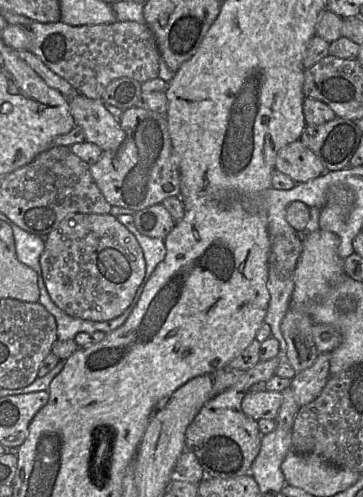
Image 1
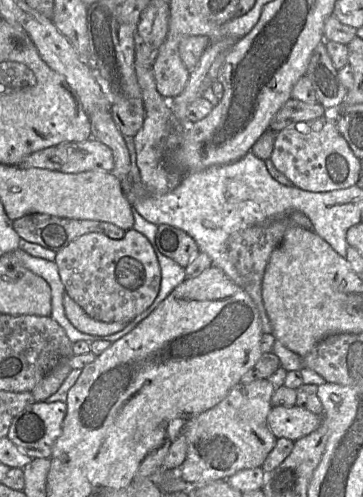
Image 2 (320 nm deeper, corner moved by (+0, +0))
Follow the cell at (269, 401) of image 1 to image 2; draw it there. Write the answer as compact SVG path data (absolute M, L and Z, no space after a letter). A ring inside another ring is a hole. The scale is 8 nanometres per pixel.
M298 405L292 407L273 406L267 416L271 432L278 438L296 441L315 431L321 417Z

